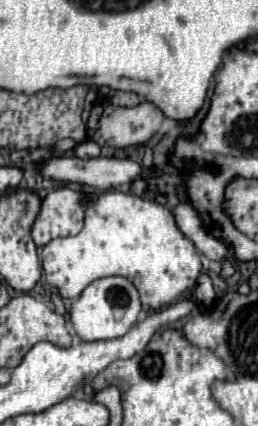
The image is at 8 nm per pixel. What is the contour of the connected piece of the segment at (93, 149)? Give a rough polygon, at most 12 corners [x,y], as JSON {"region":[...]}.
{"region":[[93,140],[75,146],[77,158],[97,158],[101,154]]}

